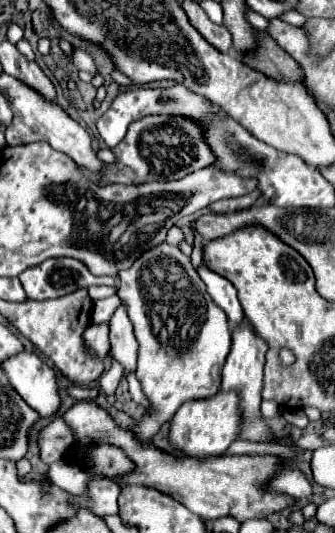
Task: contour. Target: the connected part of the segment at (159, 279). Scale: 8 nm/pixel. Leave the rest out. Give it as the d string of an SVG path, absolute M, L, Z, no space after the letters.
M161 243L157 249L143 253L131 269L119 273L117 295L127 309L129 321L133 323L135 339L139 343L139 361L137 361L137 379L141 381L143 393L151 403L151 409L129 429L141 445L151 445L153 437L159 433L163 423L169 423L169 413L175 413L183 403L193 399L209 399L217 395L221 385L221 369L231 349L231 329L225 321L225 313L209 301L205 283L199 279L197 271L191 267L191 259L181 253L179 247Z

